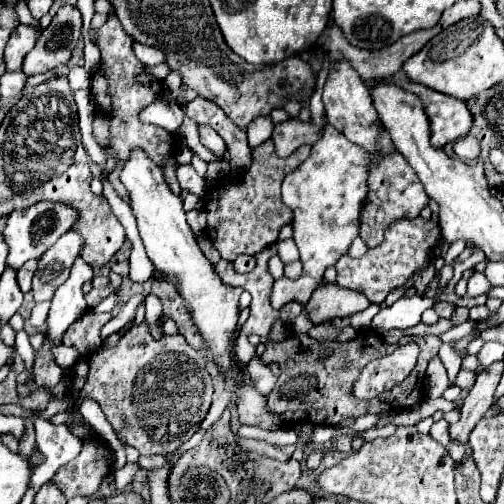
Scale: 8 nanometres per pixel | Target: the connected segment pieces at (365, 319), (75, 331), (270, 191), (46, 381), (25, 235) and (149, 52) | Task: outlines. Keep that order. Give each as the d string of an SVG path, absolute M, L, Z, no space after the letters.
M371 304L367 310L357 312L357 314L349 316L349 318L335 318L333 324L339 326L339 328L341 328L341 326L353 326L355 330L363 330L363 328L369 328L371 318L373 318L379 310L381 310L381 304Z
M87 310L79 320L69 326L69 332L65 334L65 346L75 346L79 352L97 350L103 344L103 340L99 338L99 330L111 318L113 314L95 314Z
M265 140L261 146L253 150L253 164L243 174L241 186L233 186L231 182L215 184L211 188L209 198L205 200L207 210L207 236L213 240L215 248L223 256L223 260L233 262L239 254L259 254L267 246L275 244L279 238L279 228L291 224L293 214L281 200L281 182L283 178L295 170L307 158L307 146L297 148L293 156L279 158L273 150L273 140Z
M45 338L45 344L43 348L37 352L35 356L35 386L37 388L49 388L49 386L55 386L57 382L61 382L63 378L63 370L55 364L53 356L51 356L51 342Z
M37 202L29 208L13 210L13 214L9 214L7 226L3 230L3 236L9 244L7 266L21 268L27 260L41 258L49 250L49 246L53 246L59 240L61 234L65 234L73 228L77 214L79 214L77 210L73 210L73 208L69 208L67 204L61 204L61 202Z
M133 44L133 52L135 56L147 64L147 66L157 66L157 64L165 64L165 52L161 52L159 48L149 48L149 46L143 46L143 44Z

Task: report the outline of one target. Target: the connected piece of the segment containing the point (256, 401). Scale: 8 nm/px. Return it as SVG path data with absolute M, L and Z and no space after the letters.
M247 390L241 396L241 400L237 404L237 412L239 412L241 424L249 424L249 426L271 431L283 428L279 414L275 414L267 408L267 398L261 396L257 390Z

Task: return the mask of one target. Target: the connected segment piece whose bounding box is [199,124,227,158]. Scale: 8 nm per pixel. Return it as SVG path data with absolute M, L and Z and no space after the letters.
M207 124L199 126L199 136L201 136L201 144L203 144L207 150L211 150L217 158L221 158L221 156L225 154L227 146L225 146L223 138L221 138L211 126L207 126Z

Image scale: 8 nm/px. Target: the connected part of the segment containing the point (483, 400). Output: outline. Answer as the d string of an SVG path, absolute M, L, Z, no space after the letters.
M499 360L499 362L493 362L487 370L483 370L477 376L475 386L469 390L469 396L463 400L459 422L449 426L449 434L453 440L467 442L473 426L483 418L483 414L493 404L493 396L495 396L497 384L501 380L501 372L503 372L503 362Z

